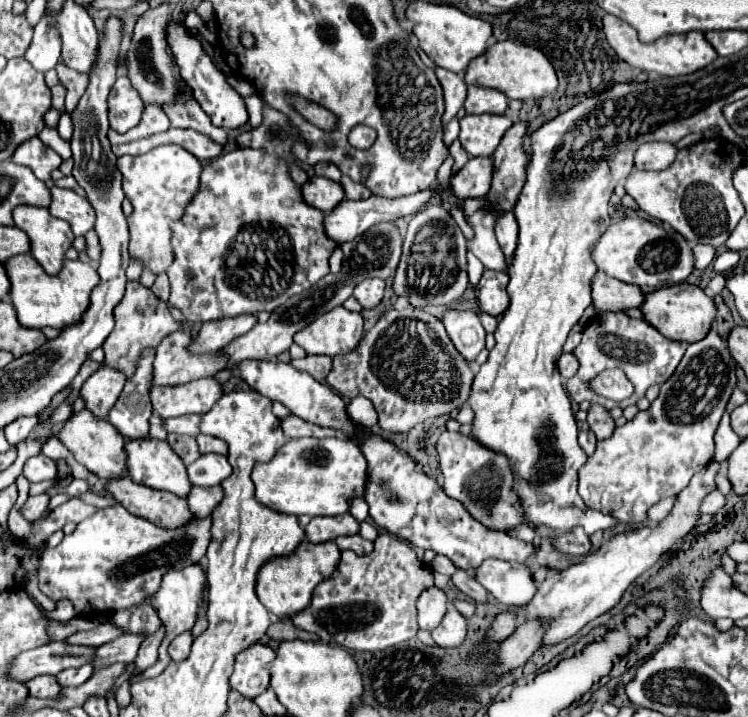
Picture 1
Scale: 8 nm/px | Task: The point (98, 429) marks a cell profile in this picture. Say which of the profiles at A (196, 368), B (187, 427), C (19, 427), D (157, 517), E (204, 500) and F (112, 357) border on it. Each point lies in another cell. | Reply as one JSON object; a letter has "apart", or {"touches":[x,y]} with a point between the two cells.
{"A":"apart","B":"apart","C":"apart","D":{"touches":[115,478]},"E":"apart","F":"apart"}

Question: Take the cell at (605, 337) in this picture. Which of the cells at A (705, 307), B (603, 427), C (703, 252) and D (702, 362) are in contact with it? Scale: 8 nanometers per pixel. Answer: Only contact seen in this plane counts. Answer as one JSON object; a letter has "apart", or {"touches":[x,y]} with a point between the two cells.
{"A":{"touches":[664,334]},"B":{"touches":[600,405]},"C":"apart","D":{"touches":[676,366]}}

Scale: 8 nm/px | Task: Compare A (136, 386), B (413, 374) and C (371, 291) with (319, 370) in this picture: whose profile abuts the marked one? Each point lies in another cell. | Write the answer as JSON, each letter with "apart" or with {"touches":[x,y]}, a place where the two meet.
{"A":"apart","B":{"touches":[329,371]},"C":"apart"}

